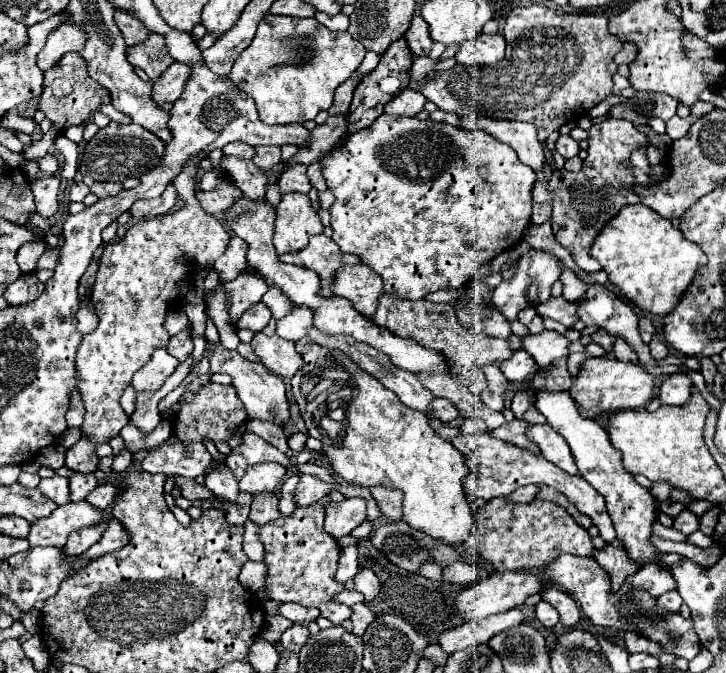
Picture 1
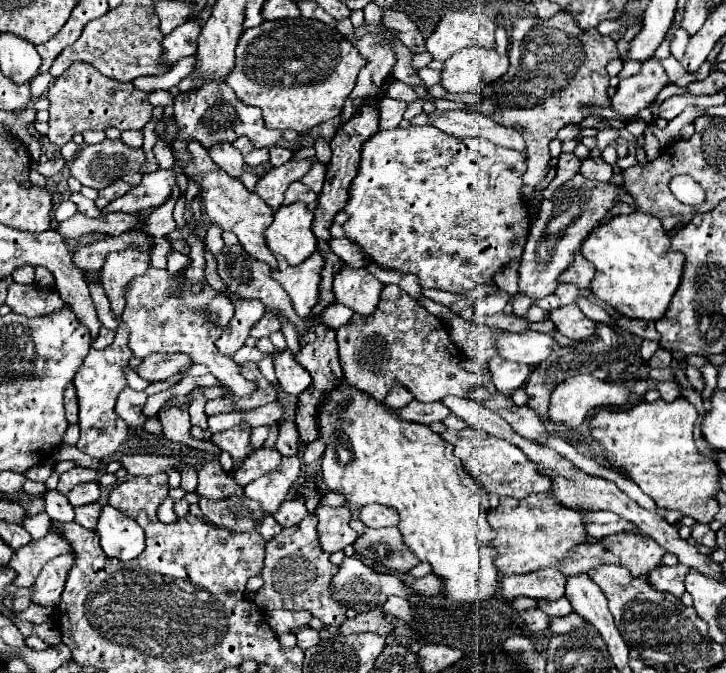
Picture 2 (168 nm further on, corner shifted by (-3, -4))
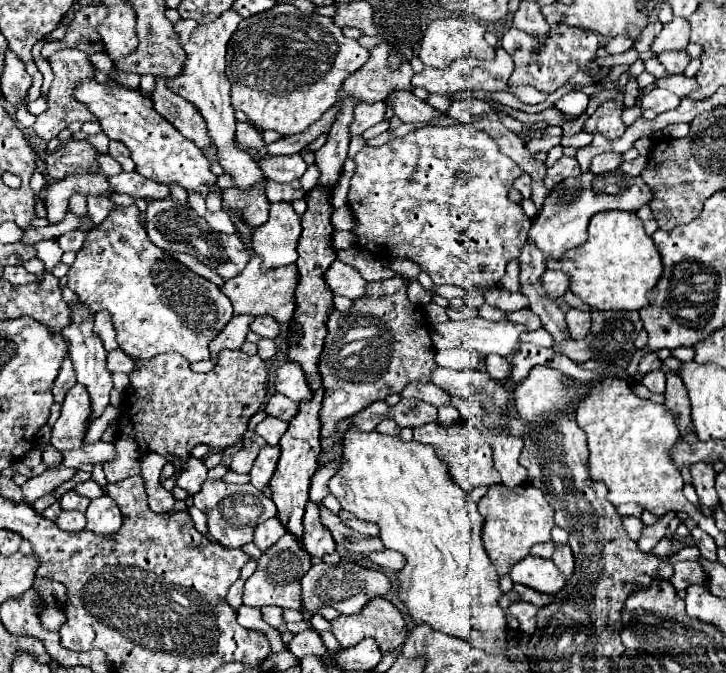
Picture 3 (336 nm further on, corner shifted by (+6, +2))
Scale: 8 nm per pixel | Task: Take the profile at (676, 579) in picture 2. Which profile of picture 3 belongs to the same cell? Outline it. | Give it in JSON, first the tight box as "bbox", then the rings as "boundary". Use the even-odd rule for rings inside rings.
{"bbox":[671,561,707,591],"boundary":[[[679,561],[675,563],[675,575],[671,577],[671,585],[677,591],[683,591],[687,585],[707,585],[707,573],[697,561]]]}

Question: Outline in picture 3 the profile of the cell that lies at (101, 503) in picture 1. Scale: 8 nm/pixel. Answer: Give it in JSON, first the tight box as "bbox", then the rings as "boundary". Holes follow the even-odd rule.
{"bbox":[55,511,85,531],"boundary":[[[63,511],[55,523],[63,531],[81,531],[85,529],[85,515],[81,511]]]}

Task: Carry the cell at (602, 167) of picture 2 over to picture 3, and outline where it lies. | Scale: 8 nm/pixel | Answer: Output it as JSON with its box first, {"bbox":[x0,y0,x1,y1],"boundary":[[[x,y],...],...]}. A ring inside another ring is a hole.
{"bbox":[591,151,623,173],"boundary":[[[609,151],[609,153],[601,153],[601,155],[597,155],[597,157],[593,159],[593,163],[591,163],[591,171],[593,171],[593,173],[615,171],[615,169],[621,167],[621,163],[623,163],[623,155],[621,155],[621,153],[613,153],[613,151]]]}

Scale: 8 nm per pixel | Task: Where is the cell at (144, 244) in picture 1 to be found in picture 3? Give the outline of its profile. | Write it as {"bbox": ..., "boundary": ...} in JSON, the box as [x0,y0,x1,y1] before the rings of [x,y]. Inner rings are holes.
{"bbox":[51,383,91,451],"boundary":[[[77,383],[67,393],[61,405],[61,415],[55,421],[53,431],[51,431],[51,445],[57,451],[81,447],[85,431],[87,431],[89,415],[91,415],[91,399],[85,387]]]}

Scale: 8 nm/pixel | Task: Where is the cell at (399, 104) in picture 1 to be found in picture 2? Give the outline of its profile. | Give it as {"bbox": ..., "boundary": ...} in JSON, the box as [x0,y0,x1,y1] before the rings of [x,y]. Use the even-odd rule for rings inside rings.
{"bbox":[380,97,406,129],"boundary":[[[382,97],[380,99],[380,129],[394,129],[400,125],[404,111],[406,111],[406,101],[392,99],[392,97]]]}

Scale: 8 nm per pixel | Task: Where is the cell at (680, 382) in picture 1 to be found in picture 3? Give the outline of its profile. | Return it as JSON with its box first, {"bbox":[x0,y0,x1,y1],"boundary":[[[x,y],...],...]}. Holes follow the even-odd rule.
{"bbox":[641,369,665,393],"boundary":[[[661,369],[643,375],[641,383],[643,383],[649,391],[653,391],[653,393],[665,393],[665,373],[663,373]]]}

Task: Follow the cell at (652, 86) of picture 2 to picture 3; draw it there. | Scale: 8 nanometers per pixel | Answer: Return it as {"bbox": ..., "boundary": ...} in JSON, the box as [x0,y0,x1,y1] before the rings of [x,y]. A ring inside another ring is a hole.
{"bbox":[583,101,625,139],"boundary":[[[607,101],[601,107],[597,107],[597,111],[585,121],[583,131],[589,133],[601,133],[607,139],[617,139],[625,133],[625,125],[621,121],[621,111],[623,105],[617,105],[615,101]]]}

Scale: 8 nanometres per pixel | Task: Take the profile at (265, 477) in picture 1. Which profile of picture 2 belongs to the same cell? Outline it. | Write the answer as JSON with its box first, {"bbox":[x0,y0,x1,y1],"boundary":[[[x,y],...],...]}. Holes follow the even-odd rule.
{"bbox":[234,449,282,485],"boundary":[[[256,449],[256,453],[244,461],[244,465],[234,473],[234,479],[238,485],[248,485],[252,481],[256,481],[262,475],[268,475],[272,471],[276,471],[282,463],[282,455],[276,449]]]}

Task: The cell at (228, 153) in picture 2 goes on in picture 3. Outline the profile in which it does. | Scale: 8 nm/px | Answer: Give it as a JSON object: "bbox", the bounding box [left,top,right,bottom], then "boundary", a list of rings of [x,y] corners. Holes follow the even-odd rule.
{"bbox":[149,77,211,149],"boundary":[[[157,77],[155,79],[155,89],[153,89],[153,93],[149,97],[153,101],[155,111],[159,115],[163,115],[163,119],[167,119],[171,125],[175,125],[199,149],[211,147],[209,135],[207,135],[207,127],[205,127],[203,117],[199,115],[197,107],[191,105],[189,101],[185,101],[183,97],[179,97],[177,93],[173,93],[167,87],[167,79],[165,77]]]}

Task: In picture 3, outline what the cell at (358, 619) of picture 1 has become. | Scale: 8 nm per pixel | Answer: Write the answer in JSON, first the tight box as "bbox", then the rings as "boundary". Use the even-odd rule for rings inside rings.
{"bbox":[331,597,409,653],"boundary":[[[383,597],[371,599],[371,603],[367,603],[359,613],[339,615],[337,619],[331,621],[331,625],[333,625],[333,635],[335,635],[335,639],[337,639],[343,647],[353,647],[353,645],[361,643],[363,639],[371,637],[371,639],[377,641],[377,645],[379,645],[379,649],[381,649],[383,653],[399,649],[399,647],[403,645],[407,633],[409,633],[409,629],[405,629],[405,619],[401,617],[399,609],[397,609],[391,601],[387,601],[387,599],[383,599]]]}

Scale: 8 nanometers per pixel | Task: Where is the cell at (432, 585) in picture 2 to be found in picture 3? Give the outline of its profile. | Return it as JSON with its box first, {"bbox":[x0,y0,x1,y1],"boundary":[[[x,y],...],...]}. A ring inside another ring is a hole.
{"bbox":[301,561,393,615],"boundary":[[[339,561],[339,563],[317,563],[313,565],[307,575],[301,577],[301,613],[315,615],[321,607],[333,607],[339,613],[355,613],[363,603],[367,603],[373,597],[383,597],[393,589],[393,583],[387,579],[381,571],[365,569],[353,561]]]}

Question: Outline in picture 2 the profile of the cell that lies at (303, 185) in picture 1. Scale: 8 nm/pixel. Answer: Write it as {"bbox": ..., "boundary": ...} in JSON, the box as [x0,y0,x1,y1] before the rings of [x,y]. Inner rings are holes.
{"bbox":[284,181,318,205],"boundary":[[[302,181],[292,183],[292,185],[286,189],[286,193],[284,193],[284,205],[296,203],[296,201],[312,203],[312,201],[316,201],[316,199],[318,199],[318,195],[316,195],[310,187],[306,187]]]}

